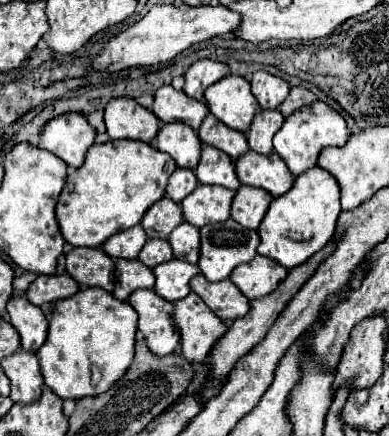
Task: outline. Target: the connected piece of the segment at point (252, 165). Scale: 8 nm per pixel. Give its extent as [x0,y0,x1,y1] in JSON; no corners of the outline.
[234,151,294,197]

